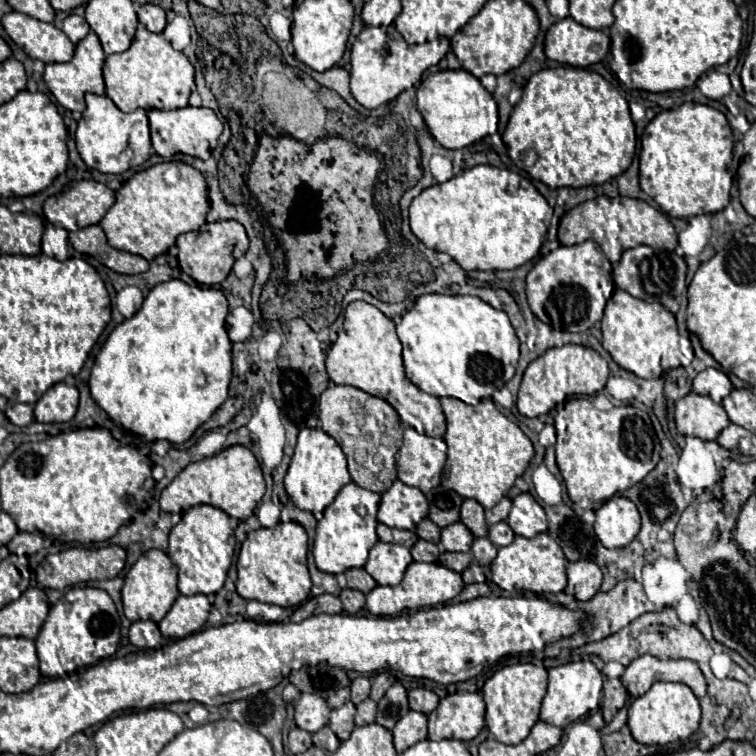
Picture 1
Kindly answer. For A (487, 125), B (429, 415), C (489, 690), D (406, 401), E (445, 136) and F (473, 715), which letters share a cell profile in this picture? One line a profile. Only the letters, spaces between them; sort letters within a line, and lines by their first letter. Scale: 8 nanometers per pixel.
A E
B D
C
F

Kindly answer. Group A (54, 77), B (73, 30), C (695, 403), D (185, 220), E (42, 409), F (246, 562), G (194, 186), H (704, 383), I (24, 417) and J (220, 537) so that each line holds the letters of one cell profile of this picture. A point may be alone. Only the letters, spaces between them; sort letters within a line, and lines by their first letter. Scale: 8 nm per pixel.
A
B
C
D G
E
F
H
I
J

